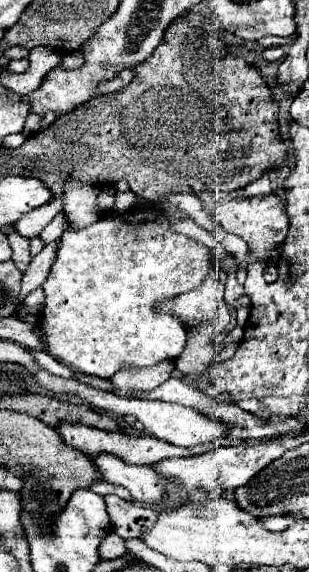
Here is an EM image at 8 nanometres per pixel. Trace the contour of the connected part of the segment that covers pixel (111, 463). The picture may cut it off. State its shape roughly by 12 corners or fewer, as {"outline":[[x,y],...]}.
{"outline":[[111,454],[93,462],[107,482],[125,486],[137,502],[165,502],[167,486],[149,466]]}

